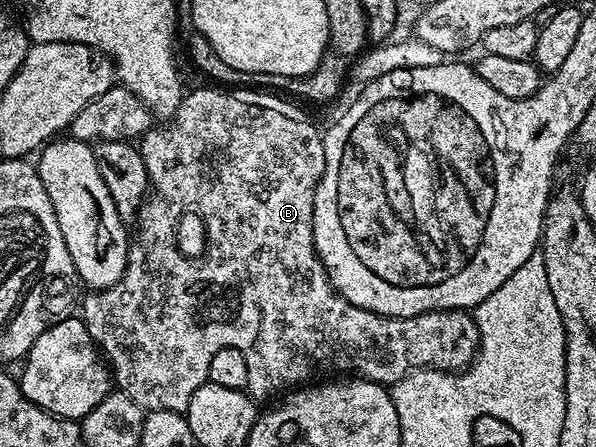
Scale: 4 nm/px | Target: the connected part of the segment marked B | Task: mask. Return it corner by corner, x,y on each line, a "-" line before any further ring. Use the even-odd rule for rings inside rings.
209,85
213,87
201,87
198,91
193,91
182,98
181,104
177,106
177,113
172,121
166,122
164,125
150,126
149,130
141,136
139,140
139,150
143,157
143,165
147,169
147,177
149,178
149,186
151,188
146,200
141,205
141,210
137,213
135,226
137,226
137,235
135,231
135,241
129,245
129,264
123,273
123,277
115,285
111,285
105,291
89,293
89,296
82,298
79,303
79,317
87,325
89,336
93,338
94,343
103,352
104,358
107,360
108,366
111,368
112,378
115,380
116,390
121,391
127,397
131,397
131,401
135,401
135,405
139,405
142,411
148,413
150,411
179,411
182,413
188,412
189,399
195,393
195,389
199,389
203,384
209,382
209,366
211,365
211,357
215,357
215,353
219,353
219,349
239,349
239,353
243,353
243,357
247,361
247,373
249,374
249,386
247,394
254,401
262,401
268,395
280,396
282,393
288,392
290,389
296,389
302,385
308,384
310,381
316,380
320,371
349,371
354,376
367,379
371,383
379,383
382,385
392,385
399,382
410,371
416,371
423,367
433,367
436,371
459,372
467,368
477,355
477,349
480,345
479,329
476,327
474,316
468,310
458,309
455,311
428,311
422,315
415,317
407,317
406,319
396,319
395,317
387,317
386,315
376,315
362,307
356,307
346,301
342,295
338,295
333,290
333,285
329,281
329,275
325,272
325,267
321,263
321,259
317,256
317,251
313,248
313,202
315,201
315,189
319,185
319,181
323,177
323,169
325,168
325,140
322,132
317,132
317,127
313,123
308,123
305,120
305,115
296,107
298,104
284,103
282,96
277,93
266,93
261,89
222,89
217,85
-
184,211
198,211
201,214
201,219
205,222
205,235
209,238
209,248
206,249
205,255
209,260
206,263
192,263
187,256
181,255
181,251
177,248
177,222
181,219
181,214

